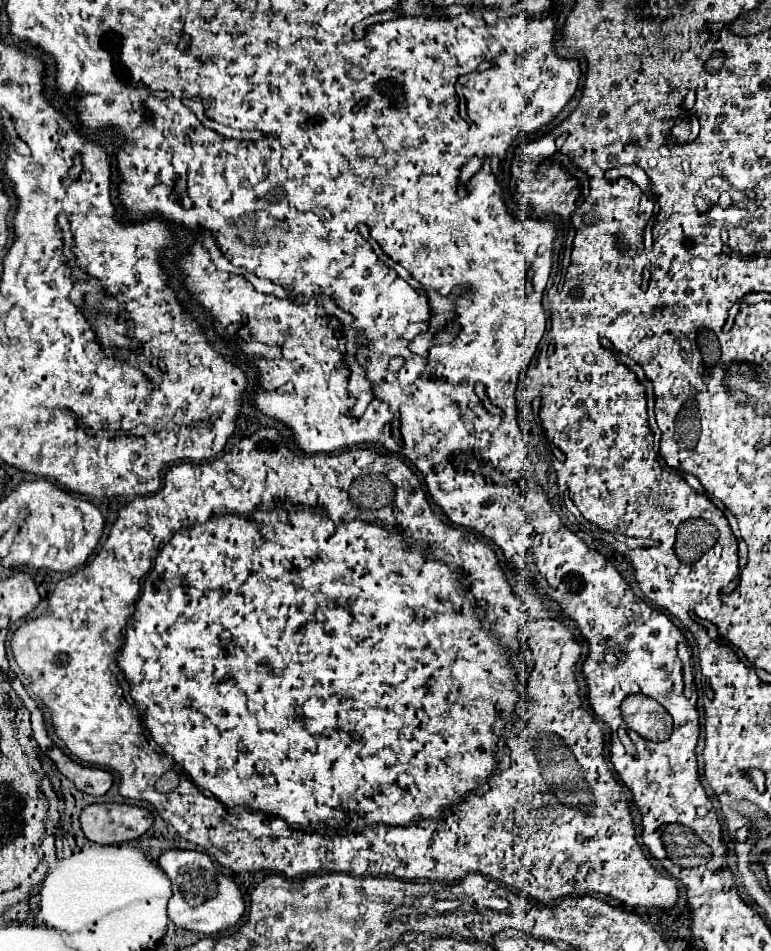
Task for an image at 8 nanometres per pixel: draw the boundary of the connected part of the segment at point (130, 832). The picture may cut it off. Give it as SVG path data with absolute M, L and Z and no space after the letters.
M94 803L82 809L82 831L86 839L100 845L120 845L144 835L154 819L144 807L120 803Z

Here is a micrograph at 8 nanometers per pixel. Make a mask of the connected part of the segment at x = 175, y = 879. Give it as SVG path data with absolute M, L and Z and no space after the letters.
M166 851L162 857L160 857L160 867L164 869L164 873L170 877L172 881L172 893L174 897L170 899L170 905L168 905L168 917L178 925L178 927L184 927L184 929L192 929L196 933L204 933L204 935L212 935L212 933L220 933L220 931L226 931L228 927L234 927L242 913L244 913L244 899L242 899L242 893L240 889L236 887L236 883L230 879L230 877L224 877L216 865L212 863L212 859L206 855L206 853L200 853L200 851Z

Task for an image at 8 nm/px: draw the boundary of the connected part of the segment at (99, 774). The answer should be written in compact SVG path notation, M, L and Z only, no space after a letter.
M16 689L16 691L18 691L18 697L26 703L26 707L32 713L32 733L34 733L34 739L38 741L42 753L54 761L58 771L64 777L68 777L76 785L76 789L80 789L88 795L94 795L94 797L104 795L112 787L112 781L114 781L112 773L106 769L100 769L100 767L84 767L84 765L72 761L66 753L62 753L62 749L56 747L56 743L48 737L44 715L42 715L38 703L24 689Z

